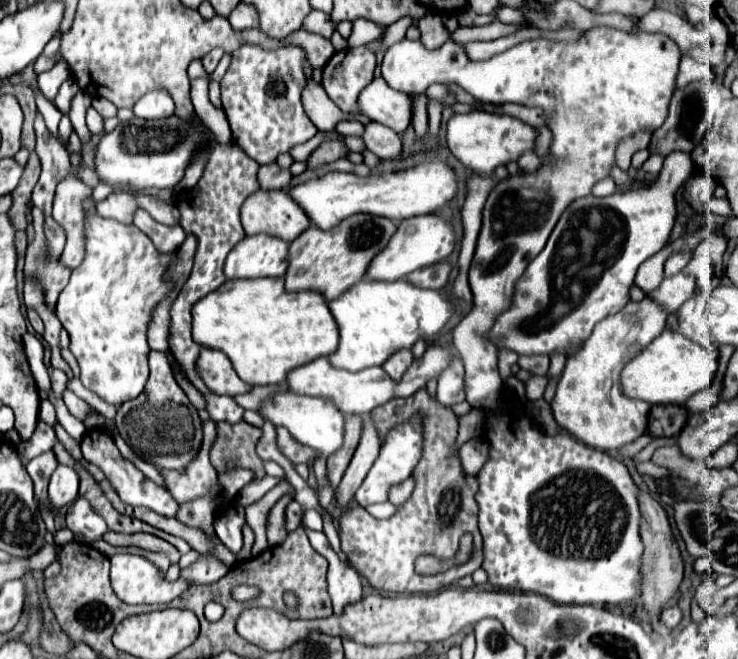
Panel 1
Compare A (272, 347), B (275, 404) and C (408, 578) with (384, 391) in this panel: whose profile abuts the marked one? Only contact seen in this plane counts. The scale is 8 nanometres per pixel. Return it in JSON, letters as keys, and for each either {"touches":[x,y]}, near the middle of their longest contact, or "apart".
{"A":{"touches":[302,365]},"B":{"touches":[322,396]},"C":{"touches":[381,404]}}

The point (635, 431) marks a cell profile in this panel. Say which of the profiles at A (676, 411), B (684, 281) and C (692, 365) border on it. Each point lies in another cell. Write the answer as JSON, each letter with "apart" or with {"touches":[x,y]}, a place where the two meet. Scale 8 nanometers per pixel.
{"A":{"touches":[648,419]},"B":{"touches":[657,303]},"C":{"touches":[623,368]}}

